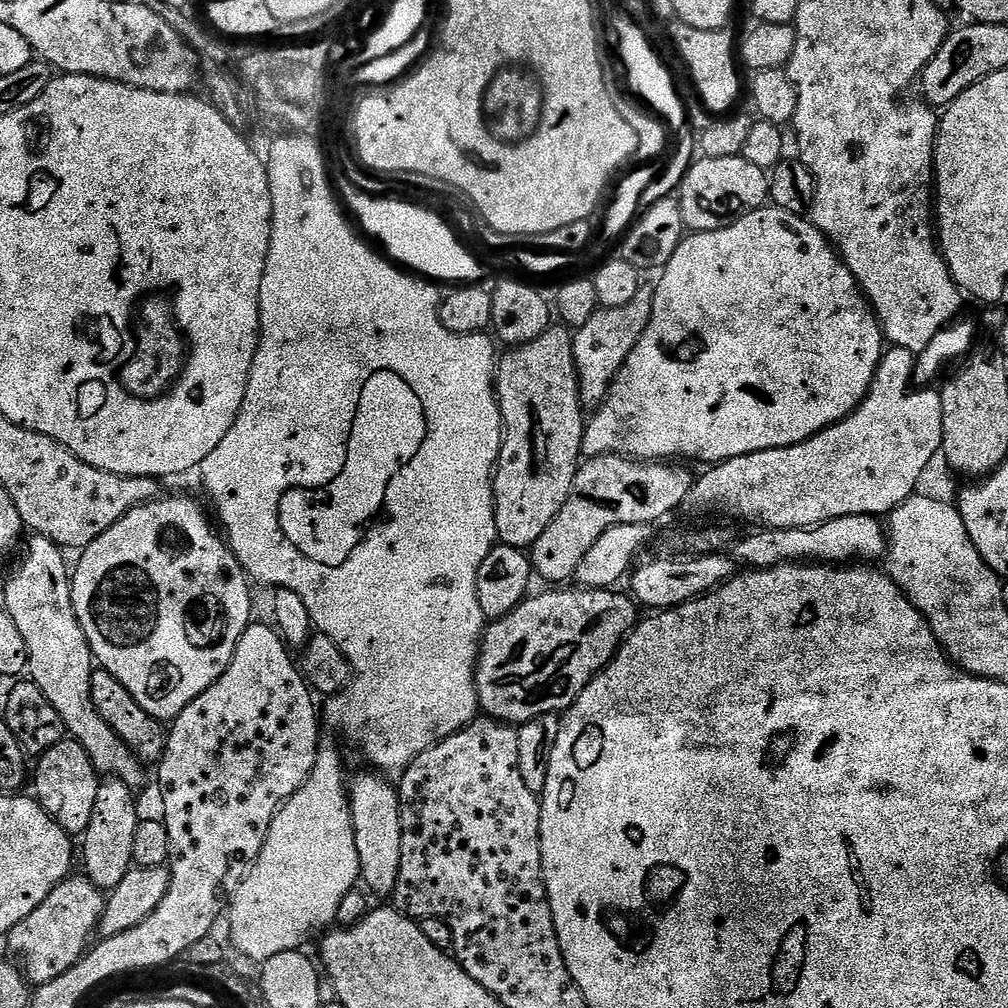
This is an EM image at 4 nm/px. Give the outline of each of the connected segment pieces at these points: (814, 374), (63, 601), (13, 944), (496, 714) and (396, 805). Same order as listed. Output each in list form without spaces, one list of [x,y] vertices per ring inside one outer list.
[[[765,206],[746,214],[741,220],[736,220],[725,228],[713,232],[693,232],[685,235],[678,250],[674,250],[674,258],[666,262],[659,276],[660,281],[655,281],[654,284],[656,293],[650,322],[638,346],[630,350],[630,358],[626,358],[622,370],[610,386],[608,397],[591,413],[587,421],[584,430],[585,457],[615,454],[649,462],[701,460],[704,466],[715,466],[730,458],[801,444],[803,440],[816,436],[824,428],[829,428],[839,420],[845,420],[870,390],[880,359],[886,351],[884,330],[856,283],[854,274],[844,265],[836,249],[818,231],[811,219],[790,214],[775,206]]]
[[[33,535],[23,549],[24,557],[12,572],[4,588],[3,611],[14,618],[22,638],[26,638],[28,651],[27,675],[31,683],[46,694],[50,706],[58,710],[64,723],[64,731],[77,740],[86,750],[97,773],[104,778],[126,782],[134,790],[144,784],[145,761],[130,750],[126,742],[98,714],[90,694],[90,678],[94,671],[92,648],[78,622],[78,614],[72,605],[72,577],[70,564],[64,561],[65,553],[50,538]]]
[[[73,874],[58,886],[54,886],[54,890],[50,890],[46,902],[42,902],[42,906],[38,906],[38,910],[26,914],[26,918],[22,918],[22,922],[18,922],[18,926],[14,926],[14,930],[8,932],[6,943],[8,943],[9,950],[17,956],[15,959],[22,965],[22,971],[29,985],[39,986],[46,982],[54,982],[54,978],[58,978],[58,974],[66,974],[66,970],[70,970],[80,961],[81,956],[90,947],[90,941],[93,939],[93,937],[91,938],[92,932],[94,936],[100,920],[104,917],[105,901],[105,893],[98,886],[94,886],[94,882],[90,882],[87,876]]]
[[[564,586],[559,590],[548,591],[552,592],[544,592],[541,596],[535,596],[535,594],[529,595],[509,616],[505,616],[503,620],[493,620],[487,625],[480,646],[480,658],[476,662],[476,693],[480,699],[480,708],[483,709],[483,711],[488,711],[485,713],[487,713],[491,719],[503,720],[513,726],[519,726],[530,722],[534,718],[538,718],[542,714],[550,714],[551,712],[563,714],[567,712],[570,705],[582,694],[582,690],[586,690],[588,683],[610,663],[616,651],[619,650],[621,644],[624,643],[628,633],[631,632],[638,623],[638,615],[636,616],[638,605],[635,599],[628,594],[623,596],[620,590]]]
[[[367,771],[351,777],[348,786],[350,814],[354,822],[354,846],[360,863],[360,880],[365,884],[363,887],[373,897],[388,898],[398,886],[398,870],[402,870],[400,794],[393,785],[392,788],[388,785],[391,783],[383,775]]]

